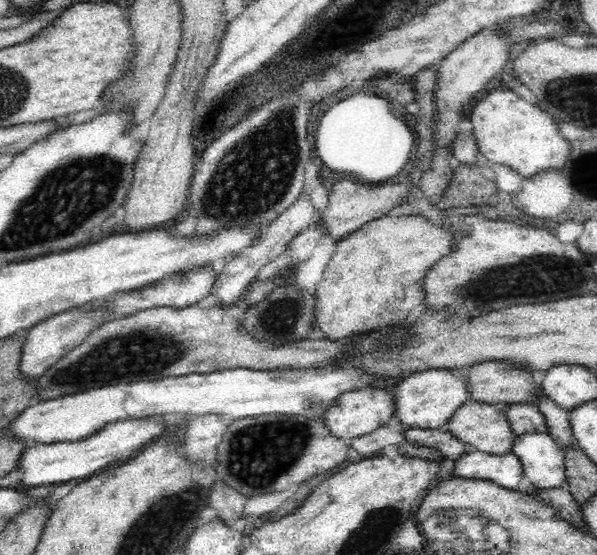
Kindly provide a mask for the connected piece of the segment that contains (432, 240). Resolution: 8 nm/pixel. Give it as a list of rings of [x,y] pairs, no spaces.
[[[423,214],[386,215],[363,224],[340,240],[326,265],[322,280],[315,286],[311,328],[315,328],[318,337],[337,341],[389,328],[409,320],[422,307],[418,298],[423,298],[423,292],[418,292],[418,288],[424,274],[436,260],[445,255],[442,252],[450,252],[450,248],[453,247],[453,240],[451,236],[446,236],[446,232],[447,228],[432,223]]]

